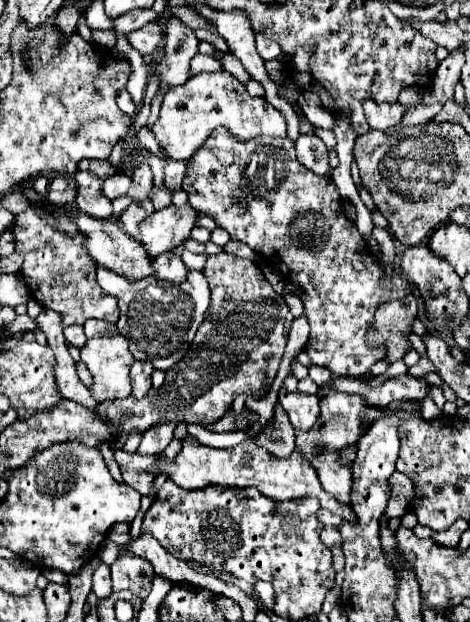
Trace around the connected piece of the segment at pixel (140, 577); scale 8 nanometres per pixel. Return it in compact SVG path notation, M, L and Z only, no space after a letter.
M122 549L112 567L112 591L130 589L138 599L146 599L146 591L152 589L152 565L136 557L134 553Z

